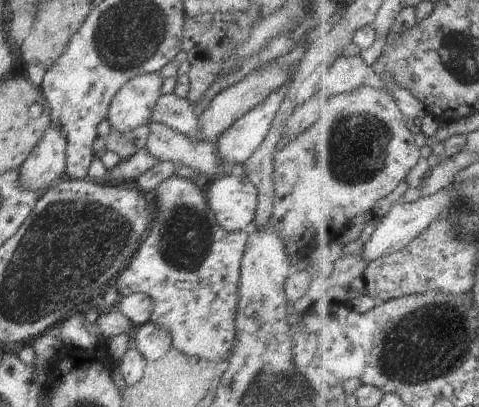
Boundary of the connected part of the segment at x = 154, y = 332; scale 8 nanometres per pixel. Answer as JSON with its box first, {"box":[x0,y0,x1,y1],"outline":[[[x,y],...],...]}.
{"box":[135,322,172,360],"outline":[[[152,322],[143,324],[135,336],[136,350],[146,360],[158,360],[164,356],[172,346],[170,332],[166,328],[160,328]]]}

